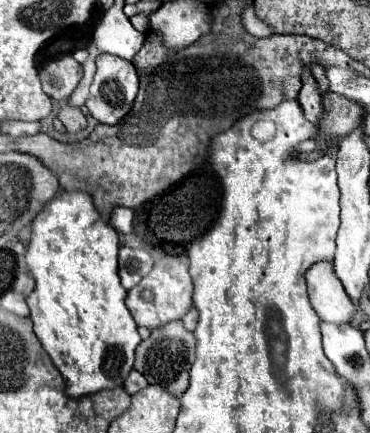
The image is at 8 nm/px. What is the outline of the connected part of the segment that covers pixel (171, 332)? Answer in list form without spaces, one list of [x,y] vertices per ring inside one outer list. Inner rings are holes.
[[[181,320],[169,322],[161,328],[151,330],[151,336],[137,346],[137,350],[135,350],[135,370],[129,372],[123,386],[129,394],[137,394],[149,382],[149,384],[163,386],[173,396],[181,396],[185,392],[185,388],[189,386],[189,368],[191,368],[193,358],[195,358],[195,336],[183,328]]]

